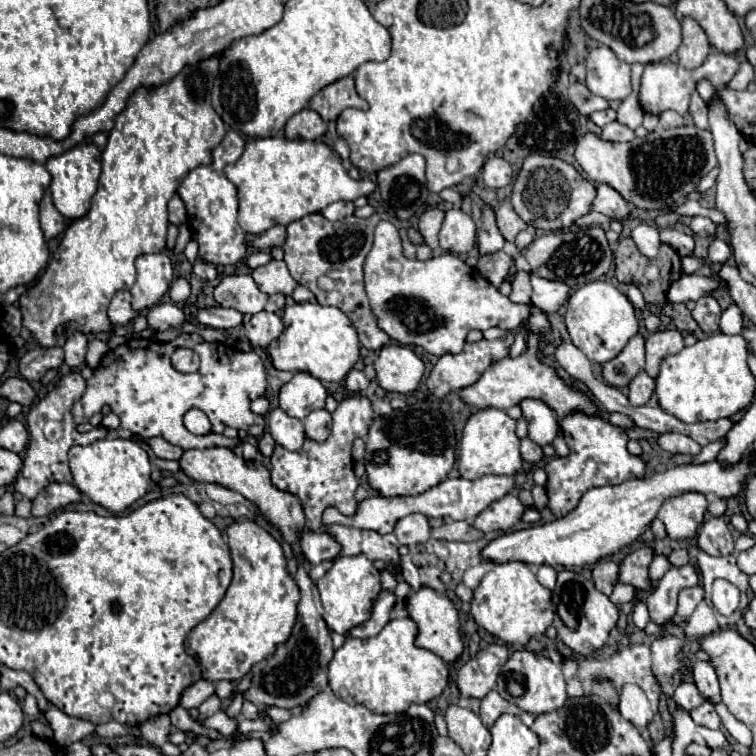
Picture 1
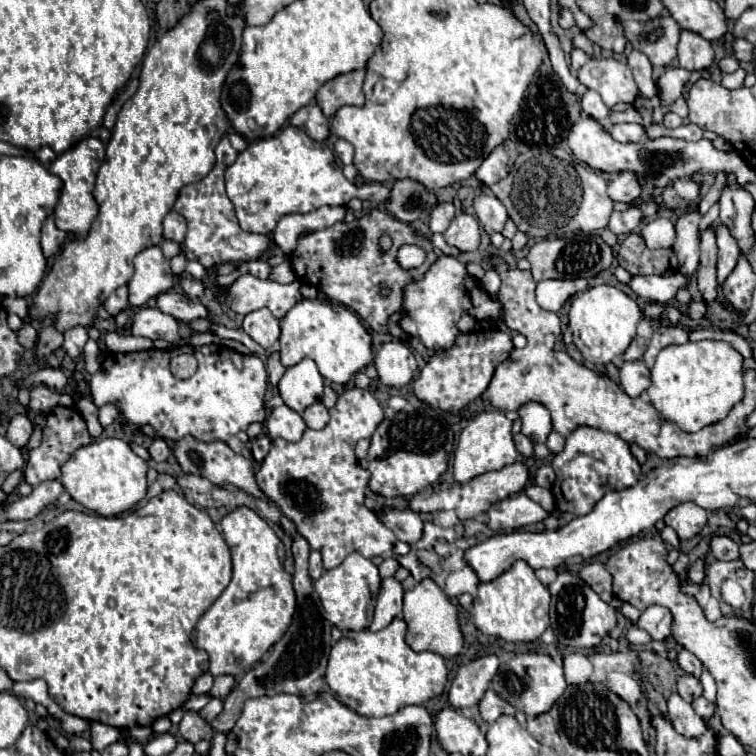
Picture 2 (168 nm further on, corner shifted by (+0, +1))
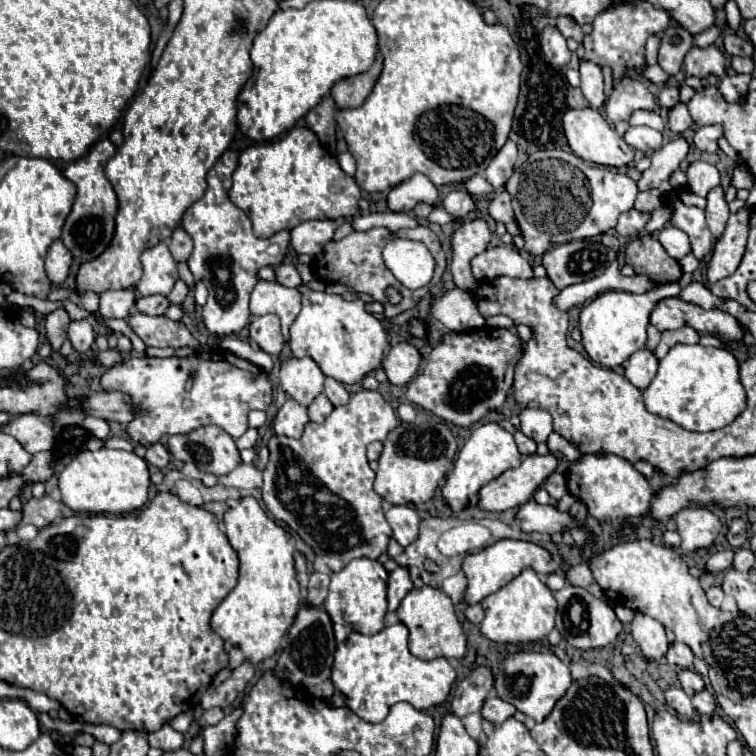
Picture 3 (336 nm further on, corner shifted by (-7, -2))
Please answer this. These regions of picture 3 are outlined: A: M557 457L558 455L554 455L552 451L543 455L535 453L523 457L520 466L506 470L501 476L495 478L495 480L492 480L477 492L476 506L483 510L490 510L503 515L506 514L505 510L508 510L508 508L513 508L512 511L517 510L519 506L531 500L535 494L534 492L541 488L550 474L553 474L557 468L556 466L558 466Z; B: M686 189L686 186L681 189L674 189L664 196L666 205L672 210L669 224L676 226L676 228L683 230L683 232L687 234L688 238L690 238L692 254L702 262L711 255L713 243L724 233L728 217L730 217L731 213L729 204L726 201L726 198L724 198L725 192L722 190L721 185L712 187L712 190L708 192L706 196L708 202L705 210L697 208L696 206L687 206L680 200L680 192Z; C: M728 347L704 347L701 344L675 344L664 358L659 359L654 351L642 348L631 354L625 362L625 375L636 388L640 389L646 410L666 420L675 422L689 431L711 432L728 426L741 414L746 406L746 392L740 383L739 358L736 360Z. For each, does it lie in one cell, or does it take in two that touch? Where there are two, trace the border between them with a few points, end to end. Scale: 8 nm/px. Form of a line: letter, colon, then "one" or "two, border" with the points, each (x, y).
A: one
B: two, border (705, 210), (706, 225), (714, 241)
C: two, border (659, 359), (655, 374), (640, 390)

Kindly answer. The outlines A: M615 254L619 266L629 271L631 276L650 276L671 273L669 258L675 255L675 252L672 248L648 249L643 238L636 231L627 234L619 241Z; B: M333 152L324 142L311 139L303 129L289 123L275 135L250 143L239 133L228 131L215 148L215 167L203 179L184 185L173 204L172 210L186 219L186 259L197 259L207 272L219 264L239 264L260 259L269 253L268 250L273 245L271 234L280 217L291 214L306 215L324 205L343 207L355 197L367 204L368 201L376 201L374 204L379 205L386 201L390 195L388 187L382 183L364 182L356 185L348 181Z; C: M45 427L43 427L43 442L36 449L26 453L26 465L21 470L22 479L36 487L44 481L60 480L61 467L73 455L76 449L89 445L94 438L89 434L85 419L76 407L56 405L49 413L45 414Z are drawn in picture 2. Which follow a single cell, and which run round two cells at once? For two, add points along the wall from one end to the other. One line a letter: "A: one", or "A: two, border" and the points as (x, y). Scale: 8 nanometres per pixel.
A: one
B: two, border (249, 143), (223, 171), (226, 196), (233, 205), (238, 224), (244, 230), (270, 235)
C: one

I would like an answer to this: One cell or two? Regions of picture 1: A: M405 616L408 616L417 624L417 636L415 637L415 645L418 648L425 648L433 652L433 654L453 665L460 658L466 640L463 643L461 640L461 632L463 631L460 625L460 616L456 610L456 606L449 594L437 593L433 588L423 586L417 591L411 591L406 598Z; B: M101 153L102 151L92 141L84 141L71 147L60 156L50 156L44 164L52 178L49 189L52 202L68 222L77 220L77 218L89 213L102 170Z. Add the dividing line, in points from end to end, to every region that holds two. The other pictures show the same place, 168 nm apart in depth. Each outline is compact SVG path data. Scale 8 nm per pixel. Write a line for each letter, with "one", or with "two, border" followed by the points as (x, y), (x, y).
A: one
B: one

